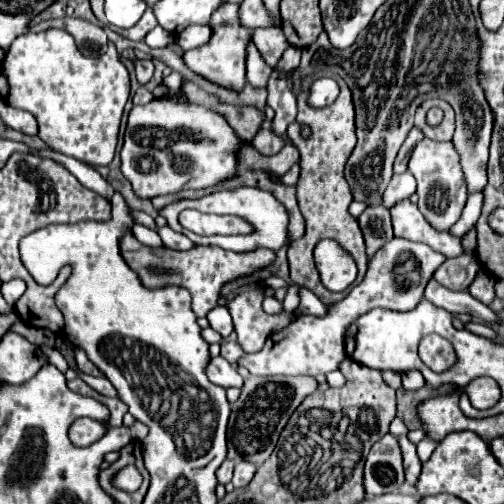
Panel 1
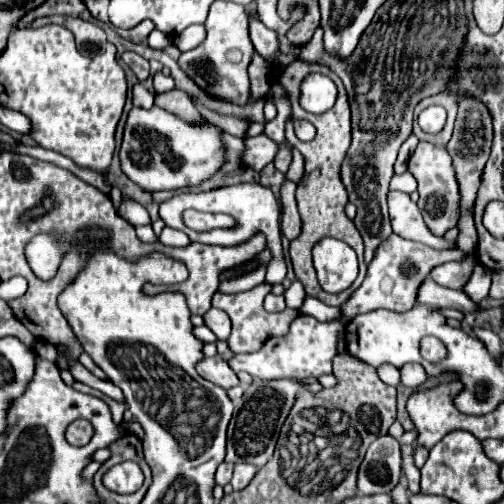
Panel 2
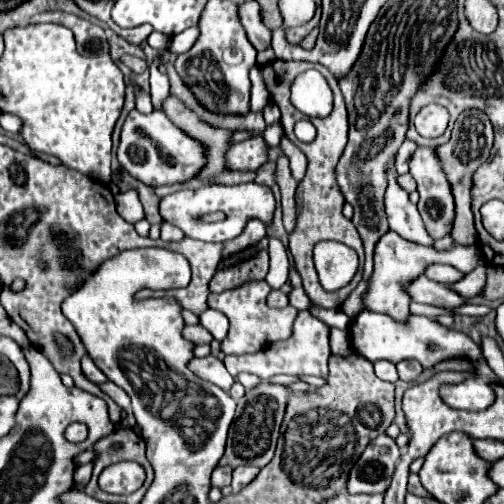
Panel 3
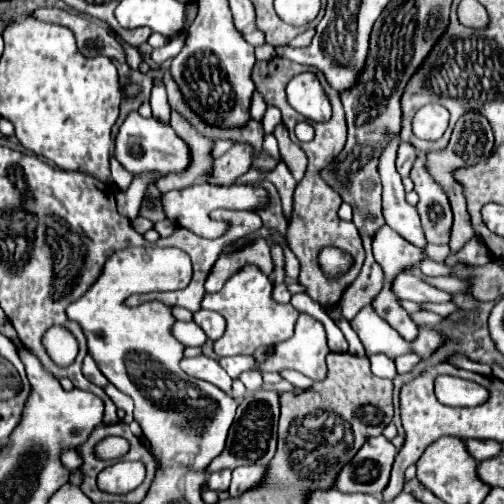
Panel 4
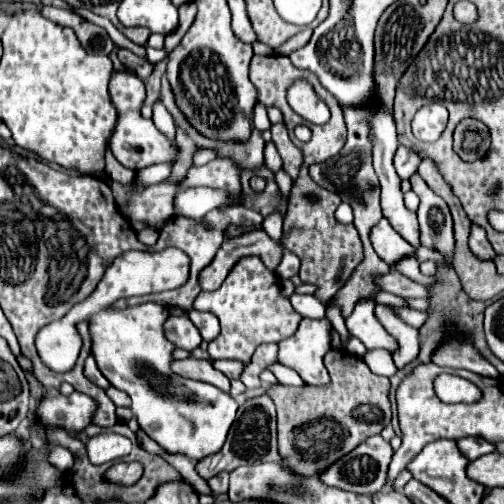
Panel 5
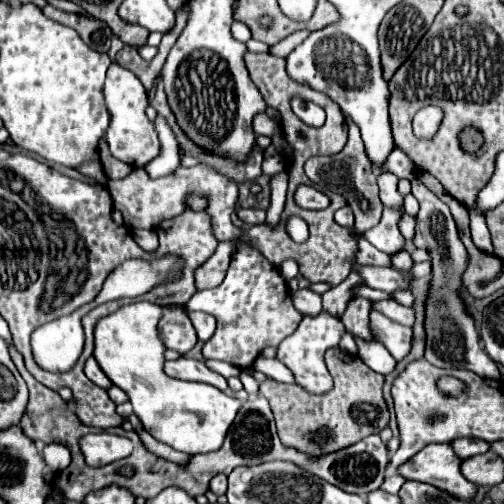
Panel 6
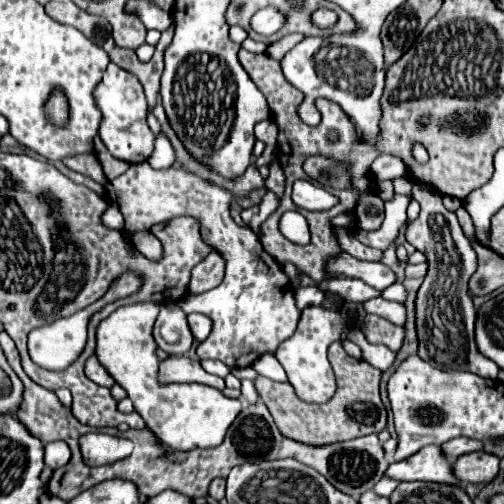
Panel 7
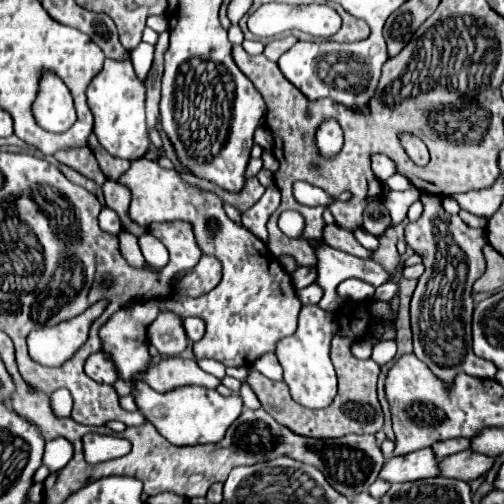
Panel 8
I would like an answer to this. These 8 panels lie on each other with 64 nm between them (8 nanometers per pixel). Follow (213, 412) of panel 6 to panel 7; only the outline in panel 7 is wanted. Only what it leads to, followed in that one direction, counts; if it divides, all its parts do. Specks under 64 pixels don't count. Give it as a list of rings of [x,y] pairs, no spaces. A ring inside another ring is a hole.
[[[130,304],[112,312],[96,328],[96,356],[116,384],[126,390],[134,410],[144,418],[146,428],[152,430],[158,440],[182,452],[192,448],[216,448],[222,444],[242,404],[212,386],[162,384],[158,380],[158,344],[152,336],[158,310],[158,304]]]

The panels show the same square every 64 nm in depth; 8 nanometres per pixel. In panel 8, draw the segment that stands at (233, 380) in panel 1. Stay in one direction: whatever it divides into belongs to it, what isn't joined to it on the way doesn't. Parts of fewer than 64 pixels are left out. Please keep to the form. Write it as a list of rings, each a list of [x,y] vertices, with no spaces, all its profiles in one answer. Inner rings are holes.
[[[180,356],[172,358],[162,358],[158,364],[152,364],[152,368],[144,374],[144,380],[158,390],[158,392],[168,392],[178,386],[188,386],[188,384],[198,384],[206,388],[218,388],[222,382],[200,370],[196,360],[184,360]]]

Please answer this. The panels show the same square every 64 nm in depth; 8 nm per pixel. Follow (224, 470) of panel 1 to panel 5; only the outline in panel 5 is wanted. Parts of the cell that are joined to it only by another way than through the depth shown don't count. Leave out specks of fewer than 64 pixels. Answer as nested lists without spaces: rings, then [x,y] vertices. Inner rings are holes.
[[[220,472],[220,474],[212,476],[212,478],[208,480],[208,484],[210,484],[210,488],[212,488],[212,492],[214,492],[216,496],[222,494],[222,492],[228,492],[228,472]]]

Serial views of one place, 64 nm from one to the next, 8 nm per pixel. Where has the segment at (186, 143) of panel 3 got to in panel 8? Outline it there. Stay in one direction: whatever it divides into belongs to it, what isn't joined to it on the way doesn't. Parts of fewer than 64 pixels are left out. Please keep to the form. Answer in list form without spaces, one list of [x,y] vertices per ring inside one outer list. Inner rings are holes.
[[[106,58],[104,70],[96,76],[96,80],[92,80],[86,96],[92,108],[92,114],[96,116],[94,134],[98,136],[98,142],[112,156],[126,158],[126,160],[142,158],[150,146],[150,138],[146,130],[146,88],[136,76],[132,64]]]

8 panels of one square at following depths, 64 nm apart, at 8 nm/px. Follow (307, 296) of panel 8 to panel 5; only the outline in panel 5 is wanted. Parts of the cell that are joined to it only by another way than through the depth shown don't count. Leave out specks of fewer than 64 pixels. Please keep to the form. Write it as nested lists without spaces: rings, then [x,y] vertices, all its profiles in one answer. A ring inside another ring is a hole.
[[[292,294],[290,302],[294,306],[294,310],[302,316],[310,316],[310,318],[324,318],[326,308],[322,306],[320,300],[316,300],[316,296],[304,296],[304,294]]]

